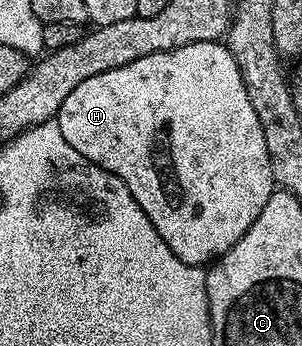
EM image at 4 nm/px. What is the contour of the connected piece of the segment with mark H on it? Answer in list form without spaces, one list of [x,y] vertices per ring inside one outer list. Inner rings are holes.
[[[221,41],[191,43],[187,47],[175,47],[171,51],[143,55],[143,59],[135,59],[123,67],[103,71],[103,75],[91,75],[91,79],[83,79],[83,83],[79,83],[79,87],[75,87],[75,91],[71,91],[67,99],[63,99],[63,107],[57,112],[55,120],[63,139],[67,139],[67,143],[71,143],[71,147],[75,147],[75,151],[79,151],[83,159],[91,159],[91,163],[103,167],[103,171],[111,171],[111,175],[123,179],[127,191],[131,191],[135,203],[139,203],[147,219],[151,219],[163,243],[167,243],[167,247],[171,247],[171,251],[175,251],[175,255],[179,255],[179,259],[183,259],[183,263],[188,265],[205,267],[227,251],[231,251],[231,247],[235,247],[235,243],[239,243],[239,239],[247,235],[251,223],[259,219],[259,211],[267,207],[267,199],[271,199],[275,191],[271,159],[267,159],[267,142],[263,140],[263,127],[259,127],[259,115],[255,115],[251,99],[247,99],[243,75],[231,55],[228,44]]]

